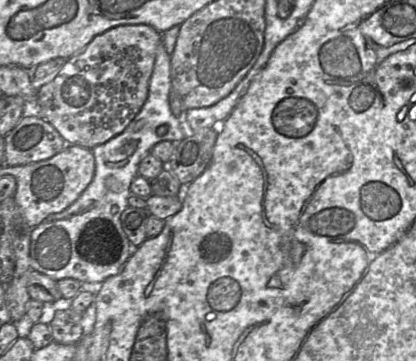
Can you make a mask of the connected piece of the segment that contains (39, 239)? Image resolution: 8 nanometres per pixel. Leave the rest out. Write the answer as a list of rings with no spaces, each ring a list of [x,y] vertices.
[[[176,25],[162,33],[162,42],[156,51],[153,72],[148,87],[148,96],[139,113],[125,130],[106,143],[95,146],[92,150],[95,158],[95,174],[89,186],[78,199],[59,213],[46,217],[32,228],[30,241],[30,267],[55,281],[73,278],[82,283],[103,283],[107,278],[120,273],[121,268],[135,251],[135,247],[127,238],[121,224],[121,214],[129,206],[128,197],[132,194],[130,185],[138,175],[141,160],[161,141],[179,142],[192,136],[184,117],[176,117],[169,105],[169,93],[172,88],[170,72],[170,56],[174,51],[180,26]]]

